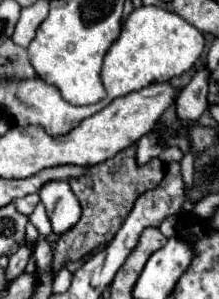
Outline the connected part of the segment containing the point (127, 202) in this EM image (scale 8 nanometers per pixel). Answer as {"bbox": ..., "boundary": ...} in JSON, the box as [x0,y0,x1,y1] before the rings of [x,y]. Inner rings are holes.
{"bbox":[51,145,165,277],"boundary":[[[131,145],[125,151],[117,153],[115,157],[111,157],[111,159],[99,163],[99,165],[89,167],[87,175],[69,181],[73,193],[77,195],[77,199],[81,203],[83,215],[71,231],[67,231],[65,235],[61,235],[57,239],[57,245],[55,245],[55,251],[53,251],[53,263],[51,263],[53,277],[67,261],[83,259],[93,249],[97,249],[101,245],[107,245],[115,237],[121,223],[125,221],[123,217],[127,217],[129,211],[133,209],[133,203],[137,201],[137,197],[161,183],[161,179],[165,175],[163,163],[159,159],[153,159],[147,165],[139,167],[137,161],[135,161],[135,151],[137,151],[137,147]]]}

